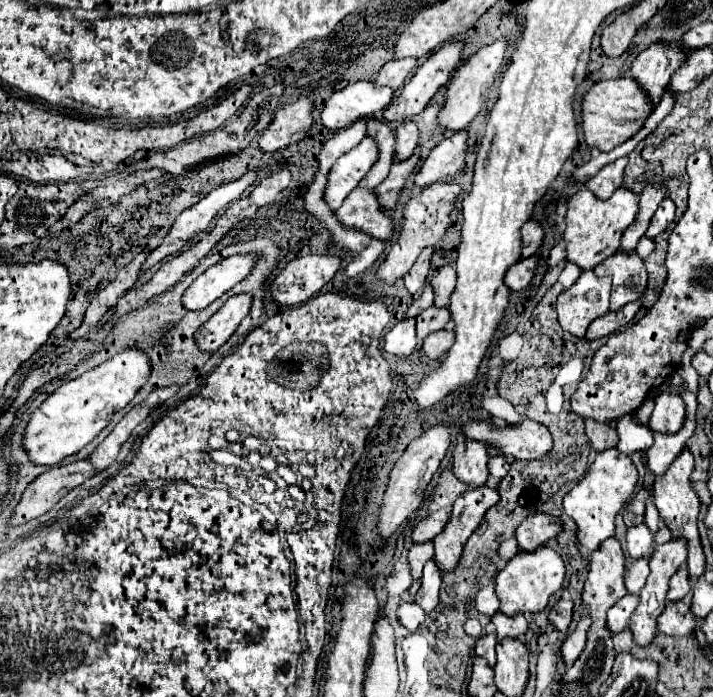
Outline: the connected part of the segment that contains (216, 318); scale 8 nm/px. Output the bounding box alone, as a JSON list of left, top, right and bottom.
[195,293,251,353]

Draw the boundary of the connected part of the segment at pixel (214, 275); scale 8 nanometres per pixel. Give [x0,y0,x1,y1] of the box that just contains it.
[181,255,257,311]

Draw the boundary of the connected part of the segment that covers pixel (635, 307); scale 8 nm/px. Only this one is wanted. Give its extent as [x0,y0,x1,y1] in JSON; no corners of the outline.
[587,301,641,339]

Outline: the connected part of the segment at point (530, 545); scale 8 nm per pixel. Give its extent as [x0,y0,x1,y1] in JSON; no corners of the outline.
[515,513,561,551]

